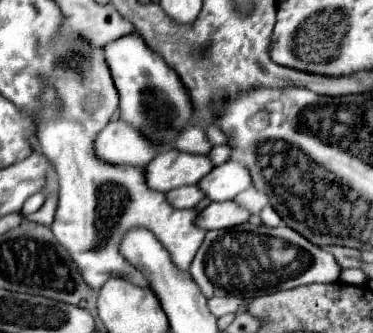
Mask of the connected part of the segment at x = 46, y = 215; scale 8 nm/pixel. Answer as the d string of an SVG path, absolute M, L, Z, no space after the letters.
M54 190L52 196L46 198L44 206L42 206L38 212L30 214L28 218L34 220L34 222L38 222L38 224L42 224L42 226L52 226L52 222L54 222L54 214L56 214L56 190Z

